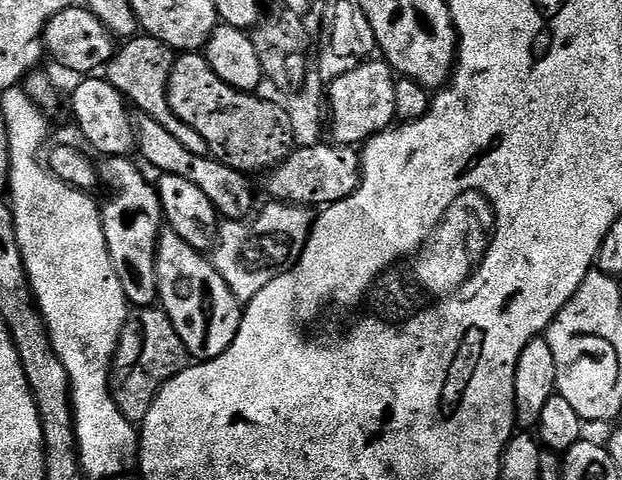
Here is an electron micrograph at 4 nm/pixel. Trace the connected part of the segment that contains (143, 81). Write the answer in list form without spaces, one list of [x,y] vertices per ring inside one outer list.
[[[133,37],[127,40],[112,56],[112,60],[107,63],[108,83],[114,85],[114,89],[118,89],[136,111],[146,112],[150,117],[154,117],[154,121],[158,121],[158,125],[162,125],[162,129],[166,129],[171,135],[178,137],[178,141],[182,141],[182,145],[186,145],[186,149],[190,149],[190,153],[207,156],[206,141],[202,141],[202,137],[198,137],[198,133],[194,133],[194,129],[190,129],[188,123],[183,123],[172,112],[168,104],[168,78],[174,62],[173,48],[167,47],[160,39],[140,38]]]

